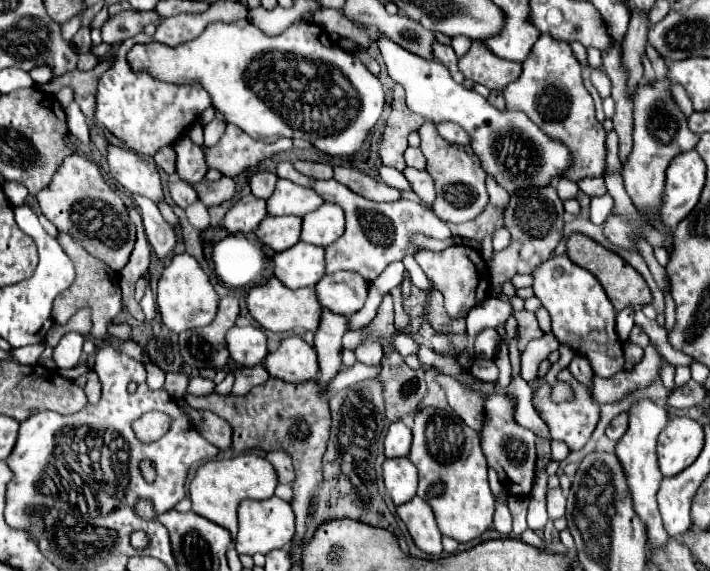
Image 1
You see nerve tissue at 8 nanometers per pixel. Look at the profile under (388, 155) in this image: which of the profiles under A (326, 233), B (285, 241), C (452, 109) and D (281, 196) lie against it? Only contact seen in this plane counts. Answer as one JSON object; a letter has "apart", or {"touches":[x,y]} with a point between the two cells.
{"A":"apart","B":"apart","C":{"touches":[407,105]},"D":"apart"}

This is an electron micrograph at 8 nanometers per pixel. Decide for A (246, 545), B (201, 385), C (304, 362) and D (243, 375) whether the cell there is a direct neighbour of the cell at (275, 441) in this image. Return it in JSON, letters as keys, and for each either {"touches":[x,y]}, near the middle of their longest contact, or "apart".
{"A":{"touches":[294,523]},"B":{"touches":[194,394]},"C":{"touches":[291,382]},"D":{"touches":[251,389]}}

